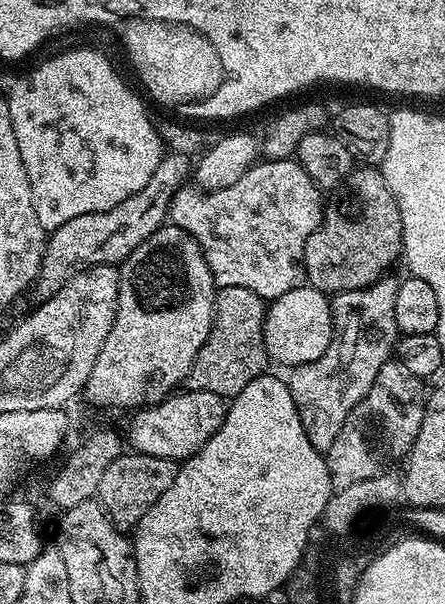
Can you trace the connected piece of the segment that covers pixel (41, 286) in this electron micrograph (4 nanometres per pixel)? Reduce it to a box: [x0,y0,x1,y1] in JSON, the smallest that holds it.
[33,153,192,299]

